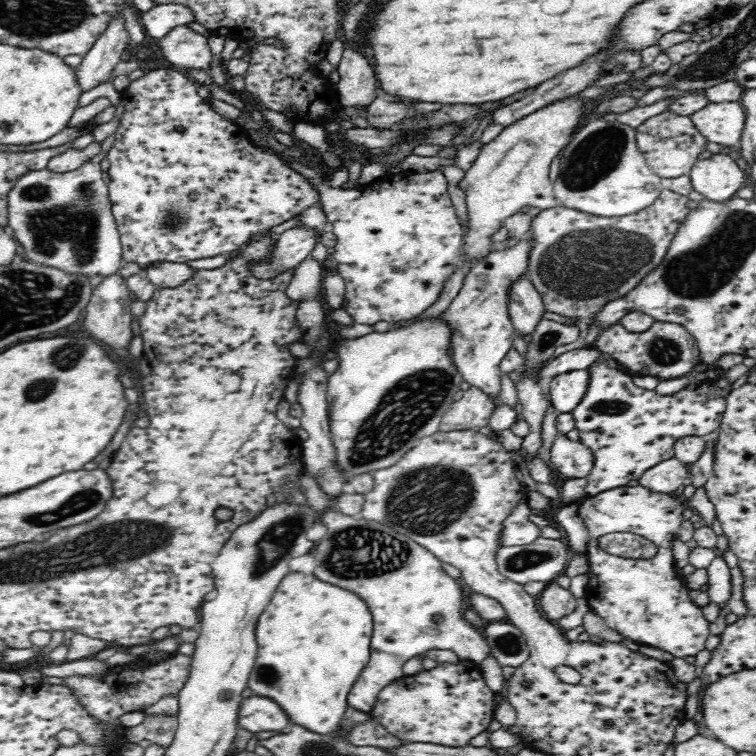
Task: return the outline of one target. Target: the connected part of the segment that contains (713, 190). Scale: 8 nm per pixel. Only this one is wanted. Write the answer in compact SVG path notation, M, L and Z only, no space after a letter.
M724 152L698 160L691 168L689 176L693 190L716 202L734 197L742 188L744 180L748 180L748 176L744 176L742 168L733 157Z

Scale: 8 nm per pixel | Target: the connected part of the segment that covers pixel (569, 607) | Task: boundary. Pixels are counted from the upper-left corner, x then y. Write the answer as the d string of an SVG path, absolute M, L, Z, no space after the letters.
M550 582L537 599L539 609L552 622L570 614L576 606L576 598L569 589L558 586L555 582Z

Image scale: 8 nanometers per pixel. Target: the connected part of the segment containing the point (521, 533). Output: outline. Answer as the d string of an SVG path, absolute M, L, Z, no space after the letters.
M527 502L520 503L503 522L499 546L504 548L524 546L525 544L532 544L540 537L538 526L528 519L528 516L534 512Z

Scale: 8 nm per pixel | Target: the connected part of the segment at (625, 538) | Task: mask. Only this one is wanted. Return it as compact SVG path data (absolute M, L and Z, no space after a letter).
M612 532L600 537L599 545L602 550L633 560L651 560L656 556L658 547L652 541L631 532Z

